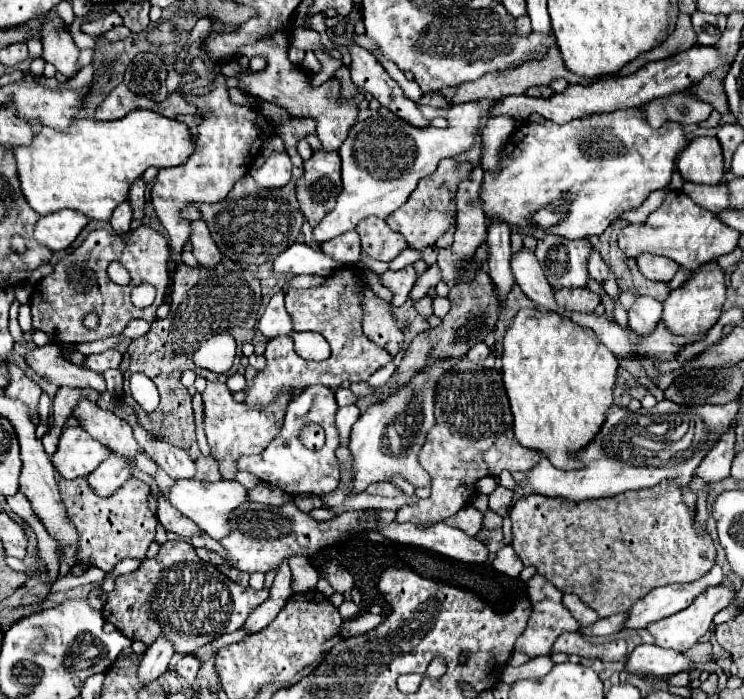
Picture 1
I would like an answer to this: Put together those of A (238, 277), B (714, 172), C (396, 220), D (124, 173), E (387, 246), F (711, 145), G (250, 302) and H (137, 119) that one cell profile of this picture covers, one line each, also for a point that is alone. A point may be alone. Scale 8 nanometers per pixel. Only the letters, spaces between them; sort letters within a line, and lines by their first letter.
A G
B F
C
D H
E

